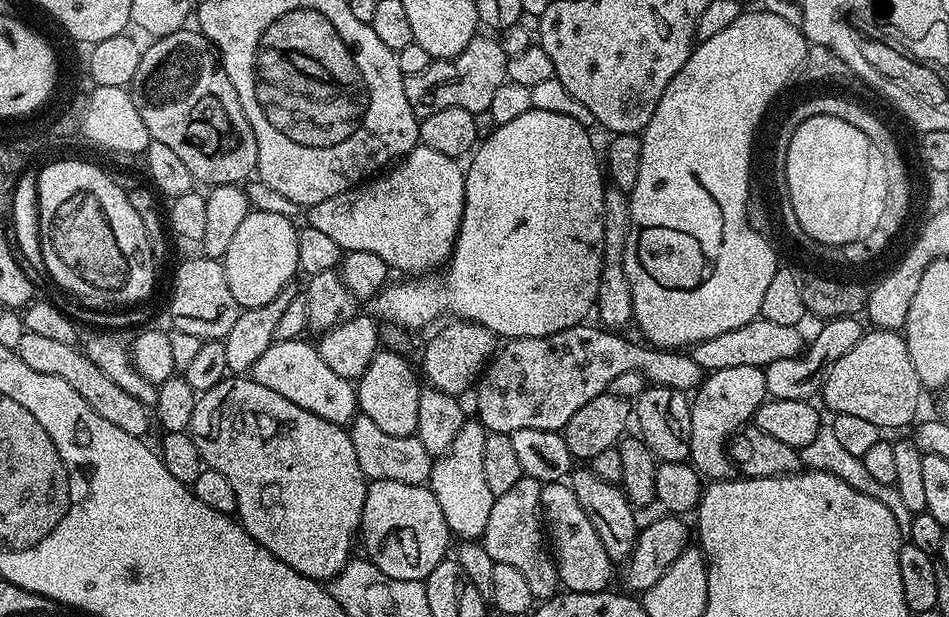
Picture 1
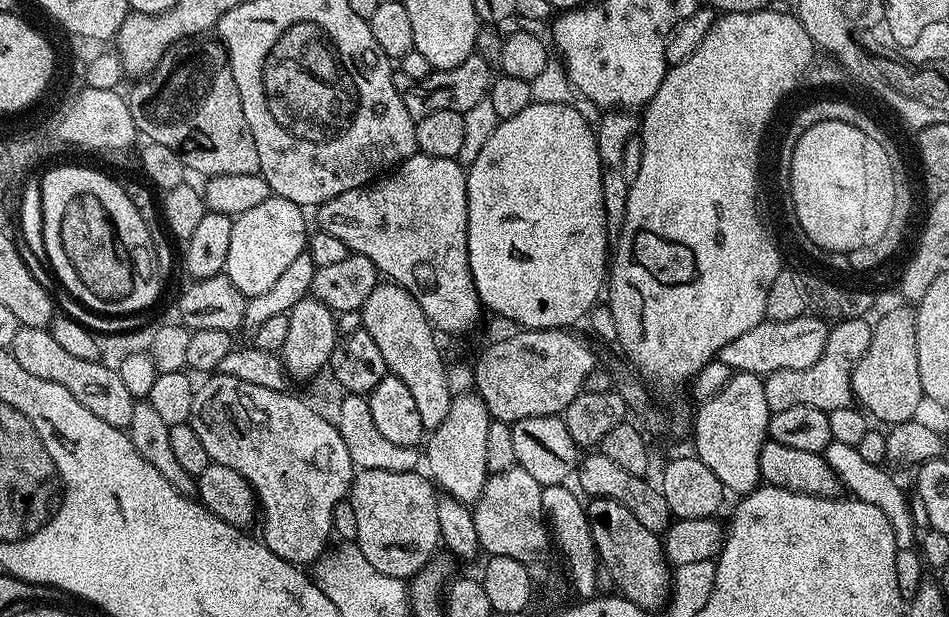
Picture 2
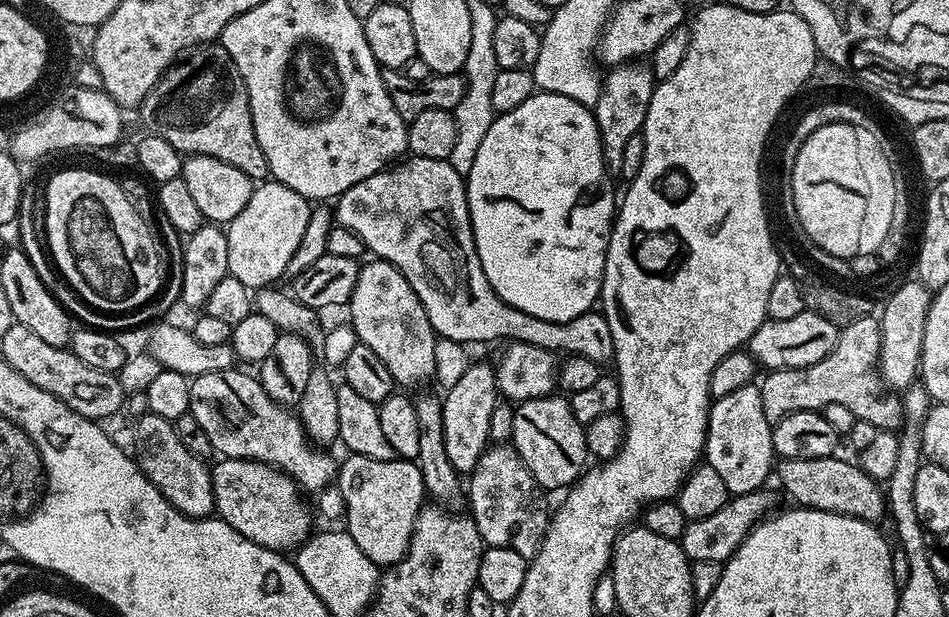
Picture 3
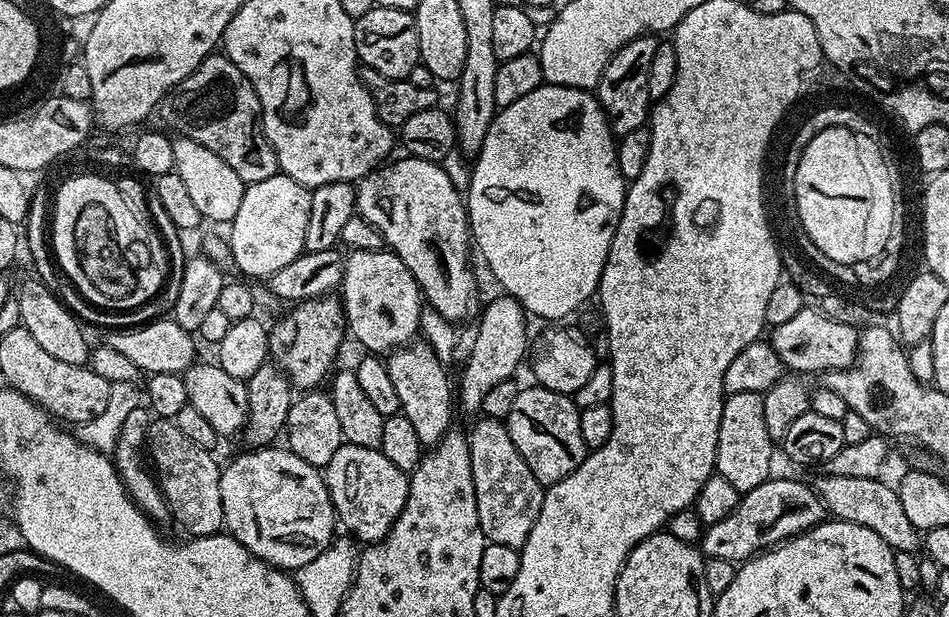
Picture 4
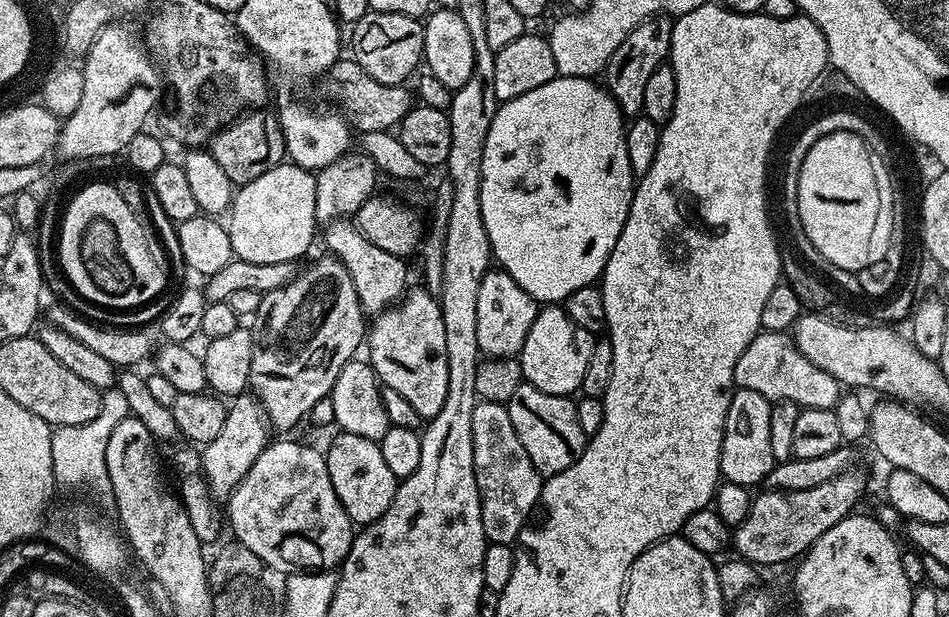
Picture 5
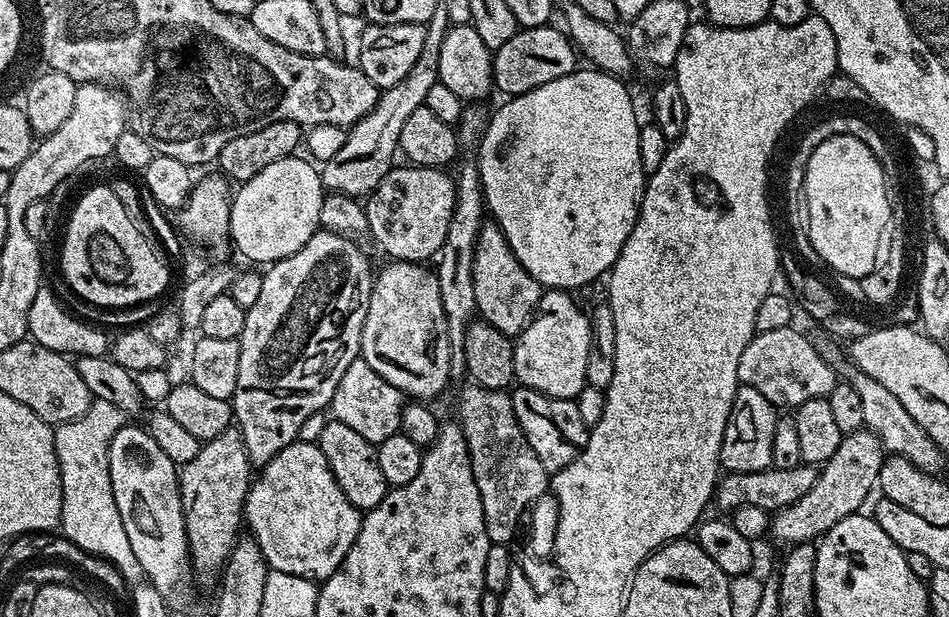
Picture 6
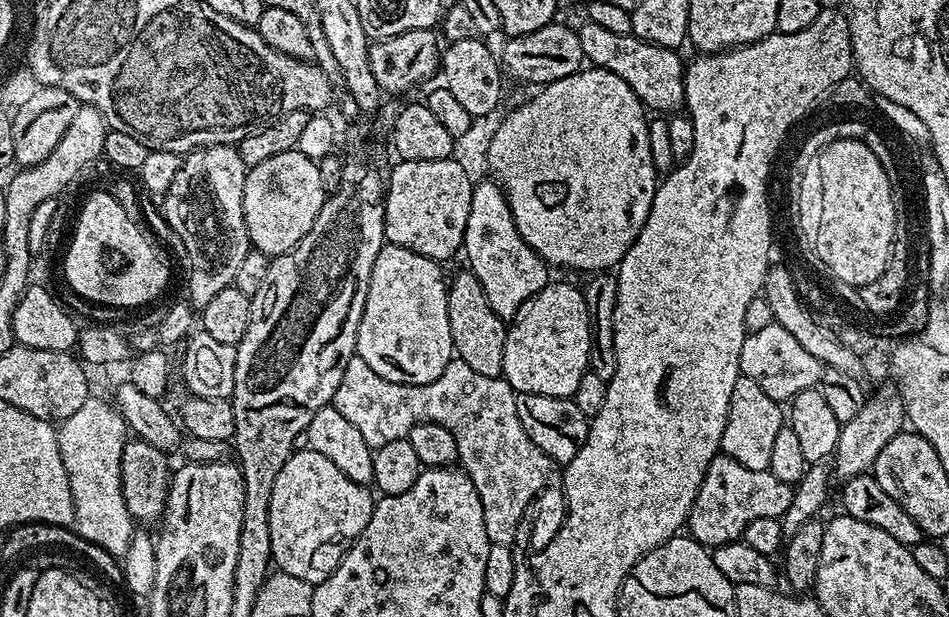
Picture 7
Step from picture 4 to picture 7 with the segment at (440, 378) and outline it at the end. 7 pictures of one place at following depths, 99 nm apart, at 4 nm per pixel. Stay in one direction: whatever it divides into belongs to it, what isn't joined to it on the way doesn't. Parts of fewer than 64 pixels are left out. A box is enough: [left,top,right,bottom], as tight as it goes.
[356,243,454,384]

